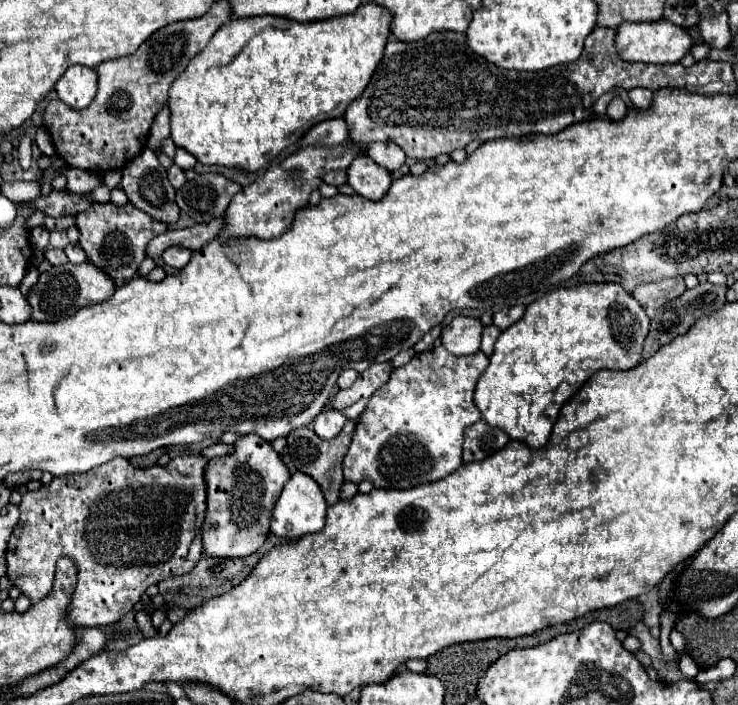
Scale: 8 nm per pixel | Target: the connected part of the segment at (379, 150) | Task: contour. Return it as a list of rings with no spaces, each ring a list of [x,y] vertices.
[[[371,143],[367,147],[367,155],[387,171],[395,171],[405,163],[403,149],[397,147],[397,143]]]

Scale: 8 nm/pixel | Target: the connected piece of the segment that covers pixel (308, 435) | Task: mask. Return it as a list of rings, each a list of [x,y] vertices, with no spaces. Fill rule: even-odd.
[[[347,421],[345,429],[343,429],[333,441],[321,441],[321,439],[319,439],[311,429],[307,429],[307,427],[295,429],[295,431],[291,431],[291,433],[287,435],[287,445],[289,445],[289,449],[291,449],[291,461],[293,461],[293,465],[295,465],[299,471],[307,473],[309,477],[313,477],[313,479],[319,483],[319,487],[321,487],[321,491],[323,491],[323,495],[325,495],[327,505],[335,505],[335,503],[339,501],[339,489],[341,489],[341,485],[343,485],[343,469],[341,469],[341,465],[343,465],[343,457],[345,457],[345,453],[347,453],[347,449],[349,449],[353,431],[355,431],[355,423],[353,423],[353,421]]]

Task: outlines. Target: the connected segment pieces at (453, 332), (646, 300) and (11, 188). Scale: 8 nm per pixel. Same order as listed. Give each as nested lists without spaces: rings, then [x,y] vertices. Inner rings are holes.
[[[455,317],[441,333],[443,347],[453,355],[473,355],[481,345],[483,325],[475,317]]]
[[[673,277],[673,279],[663,279],[659,283],[639,285],[639,287],[635,287],[633,297],[641,303],[641,307],[647,311],[647,315],[653,317],[661,305],[679,297],[681,293],[685,293],[685,289],[687,287],[683,283],[683,277]]]
[[[13,181],[13,183],[1,183],[1,193],[3,193],[3,197],[7,197],[13,203],[21,203],[21,201],[39,197],[41,195],[39,187],[41,185],[37,181],[31,181],[31,183]]]

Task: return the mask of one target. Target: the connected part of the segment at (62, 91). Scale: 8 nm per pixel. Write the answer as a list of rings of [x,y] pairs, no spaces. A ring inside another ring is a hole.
[[[71,65],[55,85],[61,101],[69,107],[83,109],[89,105],[97,91],[97,71],[85,65]]]

